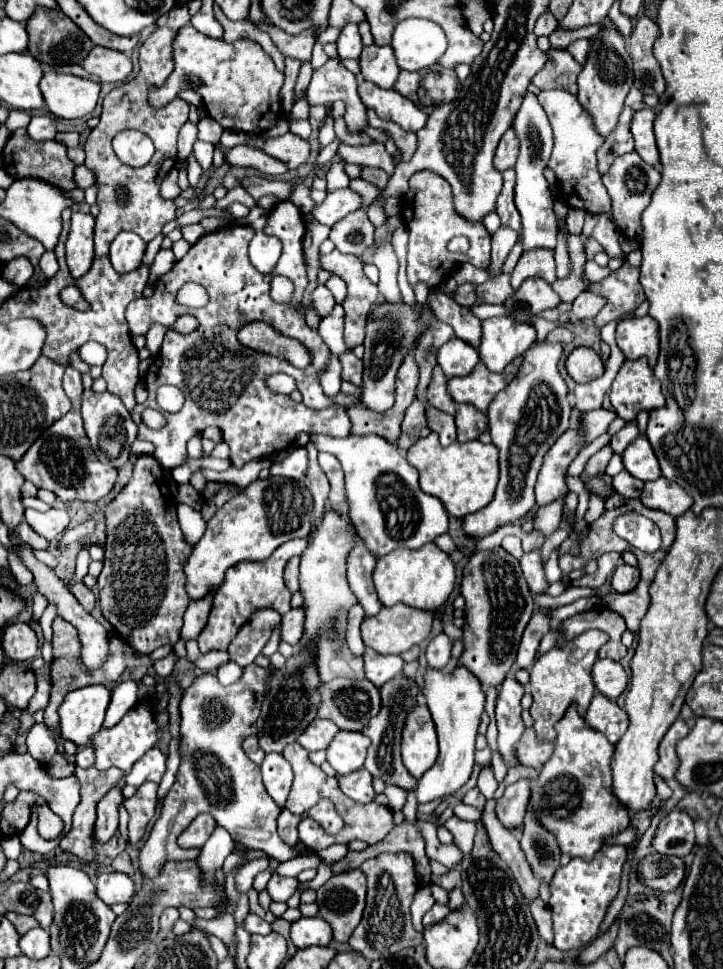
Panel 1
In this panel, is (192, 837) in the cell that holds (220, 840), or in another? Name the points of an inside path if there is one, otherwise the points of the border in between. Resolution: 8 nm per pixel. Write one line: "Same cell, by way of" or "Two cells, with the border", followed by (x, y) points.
Two cells, with the border (201, 849), (207, 843), (207, 840), (210, 838), (210, 835), (213, 834), (213, 832), (217, 829), (218, 825)

